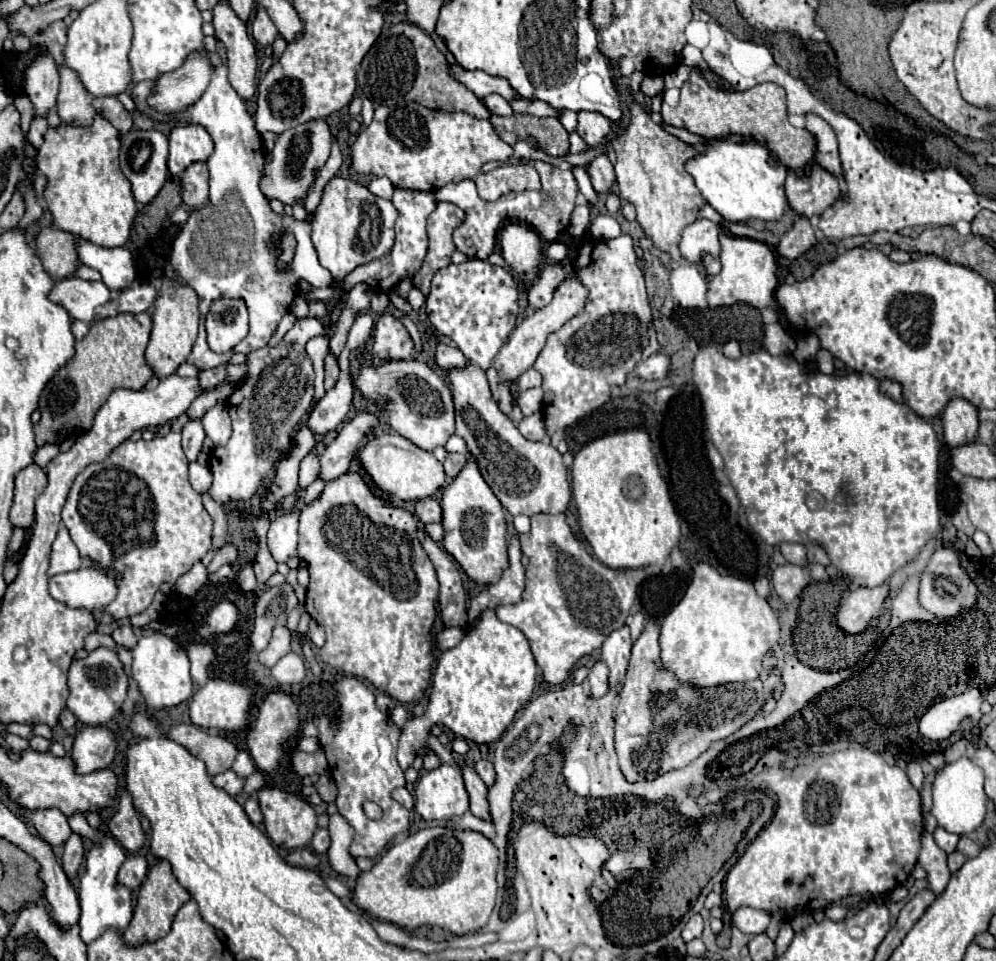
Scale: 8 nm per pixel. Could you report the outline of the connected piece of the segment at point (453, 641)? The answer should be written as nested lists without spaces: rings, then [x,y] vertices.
[[[445,628],[443,632],[437,634],[437,648],[439,650],[449,650],[461,642],[463,634],[461,628]]]

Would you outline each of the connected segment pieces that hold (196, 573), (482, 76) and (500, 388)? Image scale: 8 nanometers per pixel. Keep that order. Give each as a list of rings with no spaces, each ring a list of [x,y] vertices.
[[[195,562],[193,568],[177,580],[175,590],[177,590],[181,596],[195,596],[195,592],[197,592],[205,582],[207,582],[207,568],[205,568],[201,562]]]
[[[451,64],[451,74],[463,82],[477,98],[485,98],[489,94],[501,94],[507,102],[513,100],[521,100],[521,96],[513,90],[513,86],[509,86],[509,82],[505,82],[505,78],[493,78],[481,70],[463,70],[461,66],[453,66]]]
[[[489,368],[489,370],[487,370],[487,380],[489,380],[489,384],[491,384],[493,398],[495,398],[497,404],[501,406],[501,412],[503,412],[503,414],[511,414],[511,406],[513,406],[511,402],[513,402],[513,398],[511,398],[509,386],[501,380],[501,376],[497,374],[495,368]]]

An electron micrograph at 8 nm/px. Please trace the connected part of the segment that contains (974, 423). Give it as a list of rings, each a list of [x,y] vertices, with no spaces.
[[[955,398],[947,404],[943,412],[943,434],[949,448],[957,448],[975,442],[979,428],[977,408],[967,400]]]

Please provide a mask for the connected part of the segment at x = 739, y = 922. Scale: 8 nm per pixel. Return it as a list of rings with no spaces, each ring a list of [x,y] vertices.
[[[742,906],[732,913],[732,924],[744,933],[764,933],[771,921],[771,915],[762,910]]]

